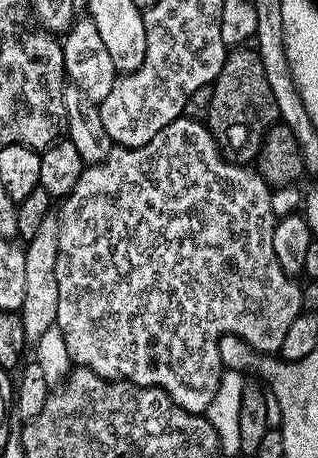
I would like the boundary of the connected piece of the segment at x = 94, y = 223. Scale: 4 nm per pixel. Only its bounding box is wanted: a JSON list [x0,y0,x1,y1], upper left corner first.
[55,117,302,415]

